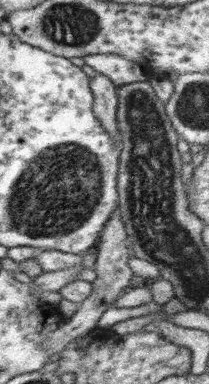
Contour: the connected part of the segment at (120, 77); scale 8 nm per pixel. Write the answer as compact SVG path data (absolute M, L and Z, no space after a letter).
M99 53L98 55L85 55L82 57L86 65L105 76L108 76L116 87L126 83L148 82L148 70L124 59L115 53Z

